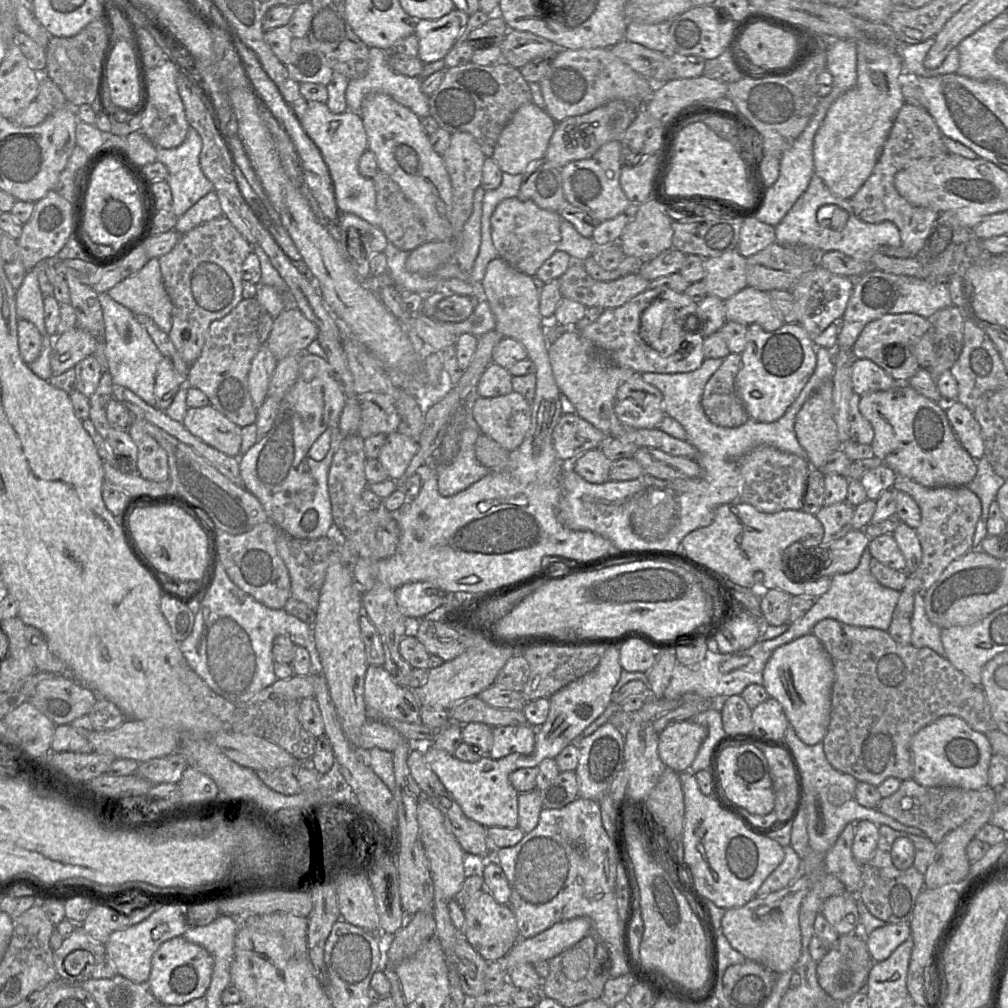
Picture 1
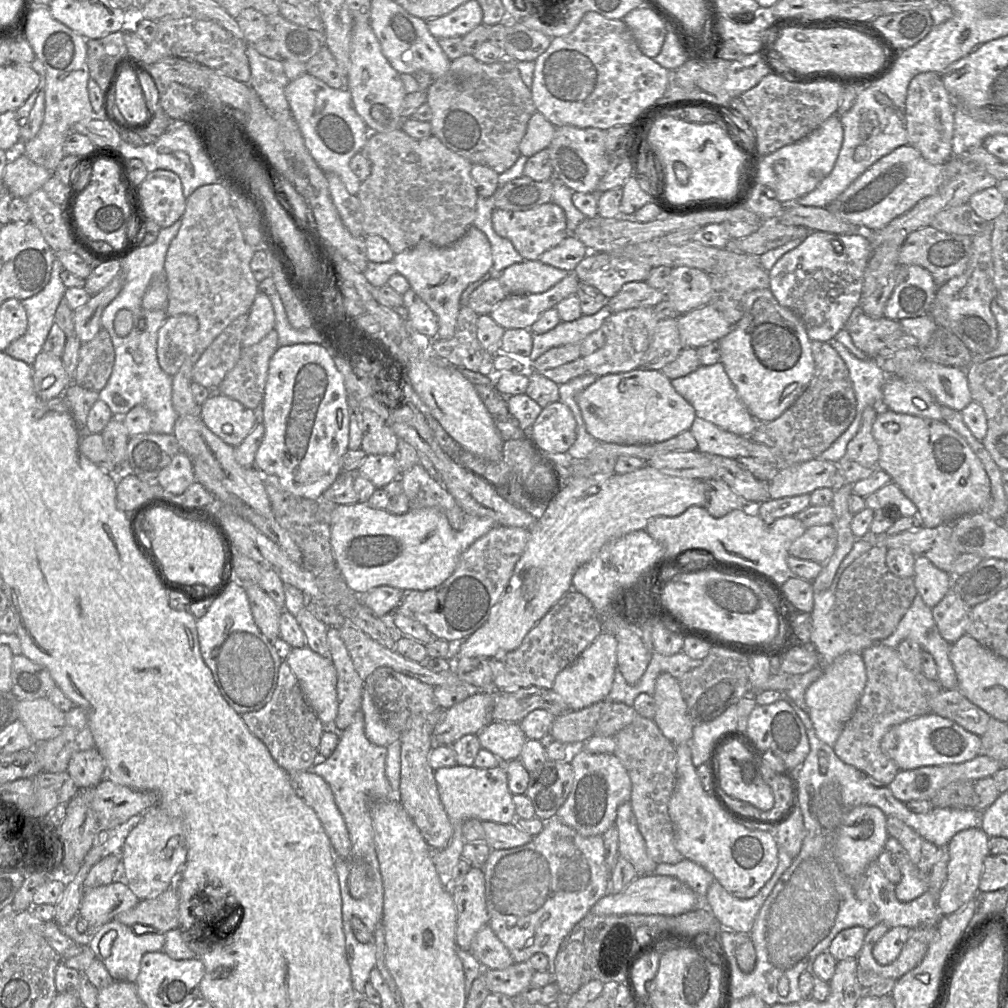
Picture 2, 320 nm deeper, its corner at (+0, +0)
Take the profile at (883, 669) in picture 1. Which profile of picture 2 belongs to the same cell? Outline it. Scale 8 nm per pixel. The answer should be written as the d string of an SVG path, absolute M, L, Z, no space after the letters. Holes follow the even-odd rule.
M875 643L864 649L861 656L866 668L866 685L855 712L832 748L842 762L865 773L877 787L887 787L900 769L882 751L882 738L893 726L931 713L928 700L943 687L938 680L928 679L922 672L909 670L897 649Z

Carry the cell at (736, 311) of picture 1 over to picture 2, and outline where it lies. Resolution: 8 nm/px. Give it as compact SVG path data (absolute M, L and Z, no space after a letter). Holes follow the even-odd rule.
M711 304L679 315L677 325L683 349L697 349L710 342L718 342L735 326Z

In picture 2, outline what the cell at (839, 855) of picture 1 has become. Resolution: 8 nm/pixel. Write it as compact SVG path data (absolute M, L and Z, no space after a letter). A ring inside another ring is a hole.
M889 836L885 843L885 850L895 858L901 872L901 879L895 887L895 894L899 901L912 901L928 891L927 877L912 863L897 839Z

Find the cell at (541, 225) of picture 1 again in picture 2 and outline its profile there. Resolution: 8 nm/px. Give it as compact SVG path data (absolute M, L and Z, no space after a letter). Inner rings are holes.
M553 202L526 211L494 209L492 226L499 236L514 245L525 260L539 260L541 254L560 244L570 234L564 210Z

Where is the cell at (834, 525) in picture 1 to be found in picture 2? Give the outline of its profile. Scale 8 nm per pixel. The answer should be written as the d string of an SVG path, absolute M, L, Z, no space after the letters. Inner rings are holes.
M831 524L812 526L793 541L789 556L824 564L833 555L837 534Z

